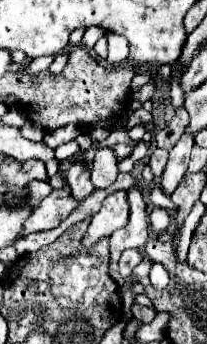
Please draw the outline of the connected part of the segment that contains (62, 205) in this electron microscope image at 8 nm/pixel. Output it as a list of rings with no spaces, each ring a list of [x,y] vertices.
[[[69,185],[61,187],[61,189],[53,189],[43,201],[41,205],[37,205],[33,209],[33,215],[25,221],[23,227],[23,235],[29,235],[33,231],[45,231],[45,229],[53,229],[57,227],[63,219],[67,219],[77,207],[81,205],[81,201],[77,201],[71,193],[69,193]]]

